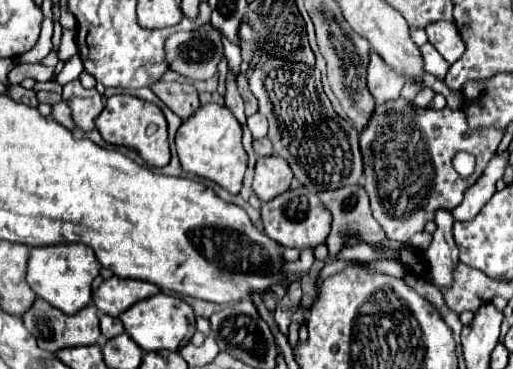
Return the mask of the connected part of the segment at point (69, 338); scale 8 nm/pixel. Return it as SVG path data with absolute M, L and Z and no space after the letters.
M36 298L34 304L24 312L22 322L26 326L26 330L36 338L36 342L50 352L58 352L66 346L90 346L90 344L100 344L102 334L100 334L100 326L98 326L98 308L96 306L86 306L80 312L68 316L64 312L60 312L58 308L50 306L48 302L44 302L42 298Z

